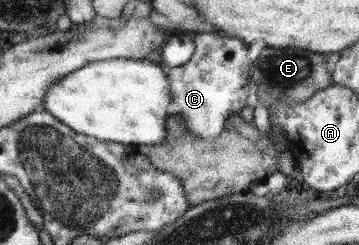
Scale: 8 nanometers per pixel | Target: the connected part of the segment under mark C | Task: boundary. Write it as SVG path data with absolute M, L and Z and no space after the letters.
M206 32L195 34L193 44L194 53L184 65L168 67L160 62L159 67L167 74L172 89L174 114L184 121L188 133L210 142L222 132L224 121L246 106L252 62L248 59L248 44L240 38Z

